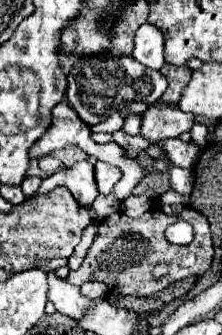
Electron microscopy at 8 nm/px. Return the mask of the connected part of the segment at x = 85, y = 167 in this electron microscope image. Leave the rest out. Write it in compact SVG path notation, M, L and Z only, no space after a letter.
M78 161L70 169L60 169L44 179L40 189L33 195L43 195L56 187L66 187L70 193L78 199L78 203L84 203L86 207L92 205L92 201L98 197L98 187L94 179L94 165L90 161Z

